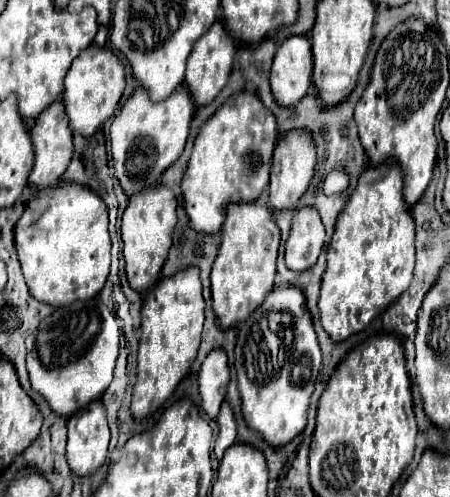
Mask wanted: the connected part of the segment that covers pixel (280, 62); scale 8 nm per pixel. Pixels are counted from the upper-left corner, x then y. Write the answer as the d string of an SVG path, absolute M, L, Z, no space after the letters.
M291 37L275 53L271 69L271 91L281 107L295 105L311 87L311 41L307 37Z

